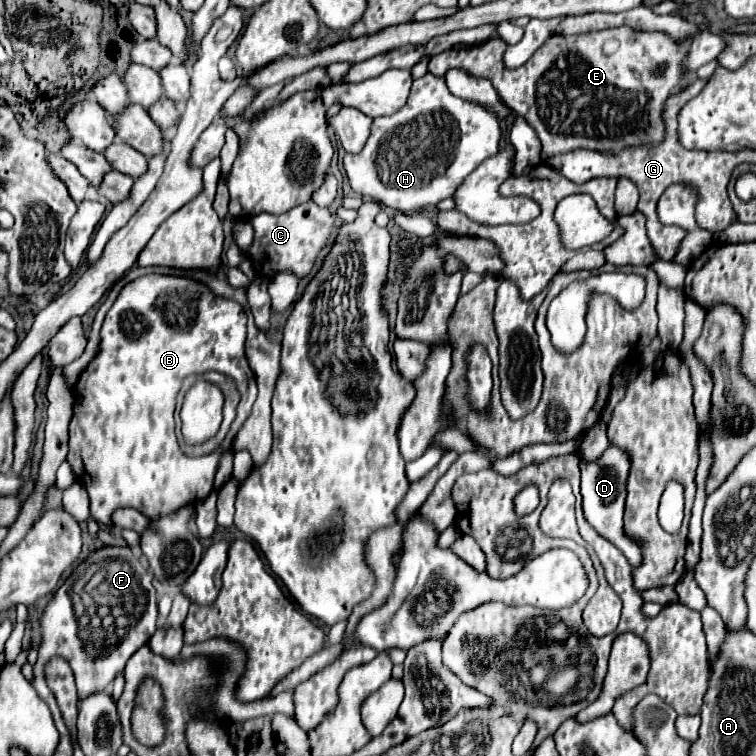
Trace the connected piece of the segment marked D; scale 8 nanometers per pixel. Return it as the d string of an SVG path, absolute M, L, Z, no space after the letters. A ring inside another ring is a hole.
M610 445L610 449L602 455L602 459L598 463L584 463L584 461L580 461L582 497L584 497L582 507L584 507L584 515L586 515L588 523L598 533L602 533L606 539L614 541L614 545L618 545L618 549L622 549L622 553L628 557L628 561L630 561L632 567L640 567L640 563L642 563L640 547L634 545L628 537L624 537L624 523L622 523L628 471L630 471L630 459L616 445Z

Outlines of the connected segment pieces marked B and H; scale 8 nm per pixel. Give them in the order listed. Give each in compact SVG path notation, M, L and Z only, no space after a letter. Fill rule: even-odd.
M144 275L120 291L112 309L102 325L100 353L86 367L74 387L74 415L70 421L70 453L68 463L86 487L90 495L90 513L98 523L114 529L112 513L118 507L134 507L146 517L158 517L178 511L180 507L204 501L212 487L218 461L226 449L232 447L232 439L242 423L248 419L252 403L256 399L256 379L248 367L244 341L246 341L246 313L236 301L218 299L202 283L188 277L172 275ZM206 371L218 371L234 377L242 401L238 405L238 417L226 435L226 439L211 457L188 457L174 433L174 407L180 383L188 375Z
M426 73L414 79L402 111L372 123L366 147L356 155L346 155L344 169L356 193L414 215L450 197L470 171L498 153L498 143L500 127L494 111L452 95L442 77Z

